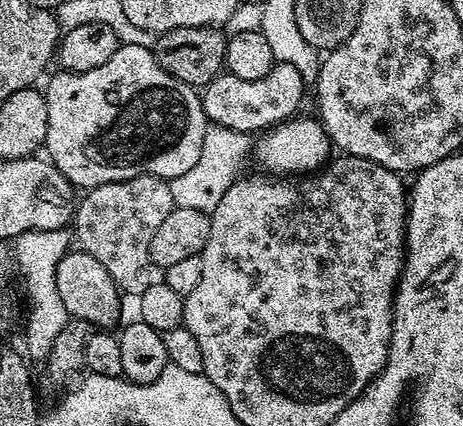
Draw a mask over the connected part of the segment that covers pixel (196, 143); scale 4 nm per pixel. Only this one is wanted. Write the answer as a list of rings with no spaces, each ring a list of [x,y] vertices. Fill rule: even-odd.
[[[121,43],[103,67],[91,67],[91,71],[82,73],[57,71],[50,79],[49,86],[43,89],[47,103],[47,135],[43,149],[49,152],[46,153],[48,160],[68,179],[70,186],[92,187],[103,182],[121,181],[121,173],[125,173],[125,169],[105,169],[105,165],[93,165],[93,161],[89,161],[89,153],[85,153],[85,141],[89,141],[89,137],[93,137],[93,133],[97,133],[97,129],[113,117],[117,101],[125,101],[129,93],[137,93],[137,89],[145,89],[145,85],[161,85],[161,81],[165,81],[165,85],[173,85],[173,89],[181,93],[181,101],[189,105],[189,137],[185,137],[185,141],[189,141],[189,149],[181,145],[181,165],[173,165],[173,169],[169,169],[169,179],[172,179],[183,175],[183,171],[188,171],[199,160],[207,118],[198,90],[165,73],[153,56],[152,48]]]

